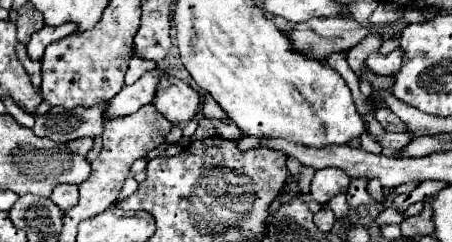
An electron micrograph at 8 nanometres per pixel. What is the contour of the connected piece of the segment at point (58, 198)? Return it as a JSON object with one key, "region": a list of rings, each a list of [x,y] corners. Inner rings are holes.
{"region":[[[59,184],[53,194],[51,194],[51,200],[53,204],[57,204],[61,210],[69,210],[77,204],[79,200],[79,190],[77,186],[71,186],[71,184]]]}

